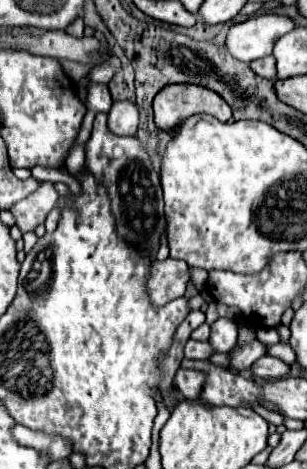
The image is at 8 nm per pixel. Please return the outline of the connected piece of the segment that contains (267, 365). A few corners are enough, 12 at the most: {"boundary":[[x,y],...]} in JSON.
{"boundary":[[270,355],[252,367],[258,379],[286,377],[290,367]]}

